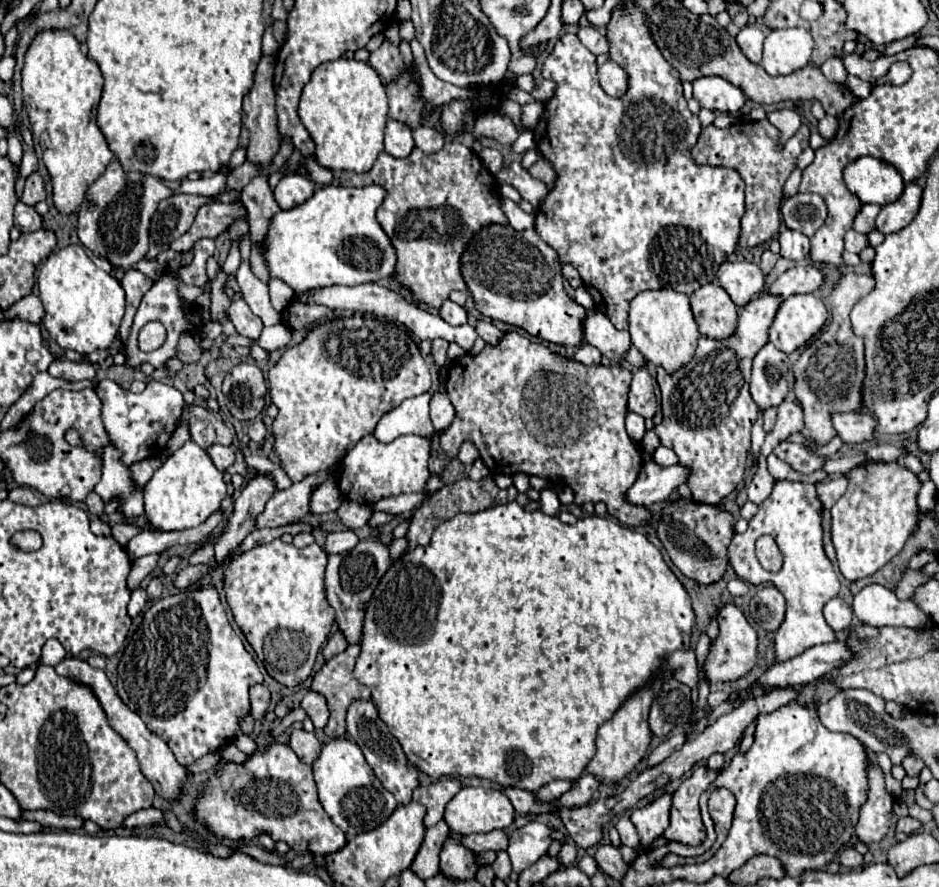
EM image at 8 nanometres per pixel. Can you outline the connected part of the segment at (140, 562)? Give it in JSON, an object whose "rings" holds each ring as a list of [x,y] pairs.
{"rings":[[[157,553],[139,557],[139,559],[133,563],[133,569],[131,569],[129,579],[127,579],[127,581],[129,581],[129,589],[139,587],[139,583],[157,567],[157,561],[159,561],[159,555],[157,555]]]}

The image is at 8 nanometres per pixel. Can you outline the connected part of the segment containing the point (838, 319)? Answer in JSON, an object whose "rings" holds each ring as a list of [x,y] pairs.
{"rings":[[[841,273],[831,295],[831,323],[807,345],[797,363],[793,365],[795,375],[795,395],[803,407],[805,427],[801,435],[811,441],[813,447],[827,445],[837,431],[829,421],[829,413],[865,413],[865,403],[861,397],[863,379],[865,379],[865,347],[861,337],[857,337],[849,323],[851,307],[869,291],[873,291],[875,279],[871,275]]]}

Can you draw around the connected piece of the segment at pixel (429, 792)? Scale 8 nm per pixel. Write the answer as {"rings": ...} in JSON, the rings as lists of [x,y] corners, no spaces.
{"rings":[[[439,779],[433,781],[431,785],[423,787],[419,785],[413,791],[413,801],[421,803],[427,807],[427,815],[425,815],[425,827],[435,825],[437,821],[443,819],[445,807],[447,803],[463,789],[463,783],[459,779]]]}

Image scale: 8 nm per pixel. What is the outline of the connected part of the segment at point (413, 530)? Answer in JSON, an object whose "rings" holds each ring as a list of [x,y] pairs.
{"rings":[[[461,479],[461,481],[455,481],[451,485],[445,485],[441,487],[439,491],[431,493],[415,511],[413,511],[413,519],[411,519],[411,525],[409,525],[409,531],[407,531],[407,539],[409,539],[409,549],[413,549],[415,545],[427,545],[433,531],[437,529],[439,523],[455,517],[457,513],[477,513],[477,511],[483,511],[485,507],[493,507],[493,505],[503,505],[503,503],[509,503],[509,501],[517,501],[523,509],[527,511],[535,511],[539,509],[539,503],[537,501],[531,501],[527,499],[527,495],[519,493],[515,487],[509,487],[505,491],[497,489],[493,479],[479,479],[479,481],[473,481],[473,479]]]}

